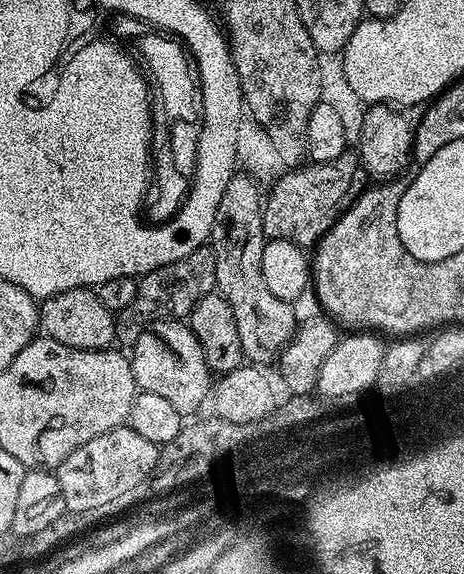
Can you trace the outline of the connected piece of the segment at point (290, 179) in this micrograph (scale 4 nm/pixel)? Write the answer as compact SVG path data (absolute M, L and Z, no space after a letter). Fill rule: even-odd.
M351 152L338 155L331 162L313 162L286 171L274 184L268 200L266 197L262 207L264 237L291 241L302 248L316 245L330 228L333 212L352 188L356 172L359 172L359 160Z

